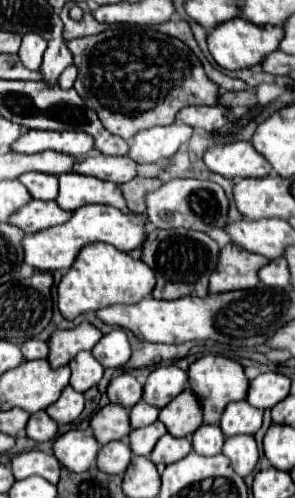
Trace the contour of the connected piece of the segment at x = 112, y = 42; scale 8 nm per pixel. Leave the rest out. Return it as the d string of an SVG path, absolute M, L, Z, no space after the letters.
M113 28L95 36L69 42L73 62L79 70L75 90L93 108L115 136L131 140L137 132L175 122L181 108L193 104L217 104L219 86L211 82L203 64L189 46L151 28Z

